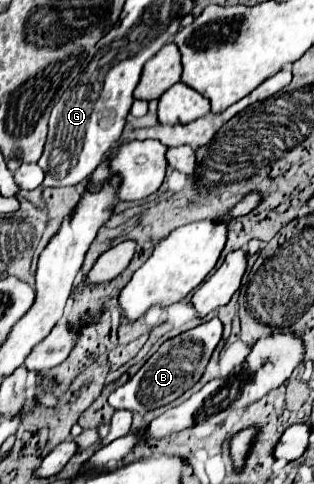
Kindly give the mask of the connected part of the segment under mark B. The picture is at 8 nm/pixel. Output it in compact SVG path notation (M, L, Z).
M213 317L211 321L205 321L195 329L189 329L173 339L167 339L125 385L117 387L109 395L109 405L113 409L127 409L131 413L147 413L151 409L173 403L201 379L213 349L221 341L221 331L223 331L221 321Z

